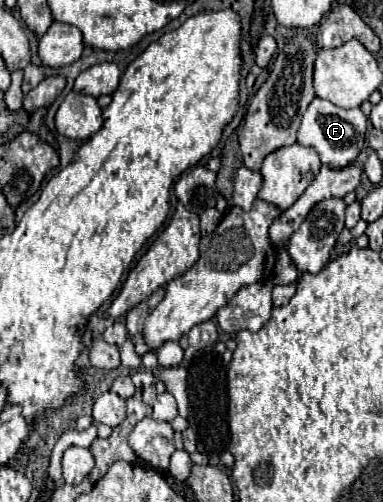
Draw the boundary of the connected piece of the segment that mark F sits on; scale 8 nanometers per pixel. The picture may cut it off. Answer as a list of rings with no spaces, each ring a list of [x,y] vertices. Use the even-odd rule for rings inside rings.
[[[315,97],[303,115],[301,127],[297,131],[297,143],[315,147],[321,163],[325,163],[325,165],[345,167],[347,163],[355,161],[355,157],[363,149],[365,129],[367,129],[367,117],[361,113],[361,109],[357,109],[357,107],[355,109],[341,109],[325,99]]]

